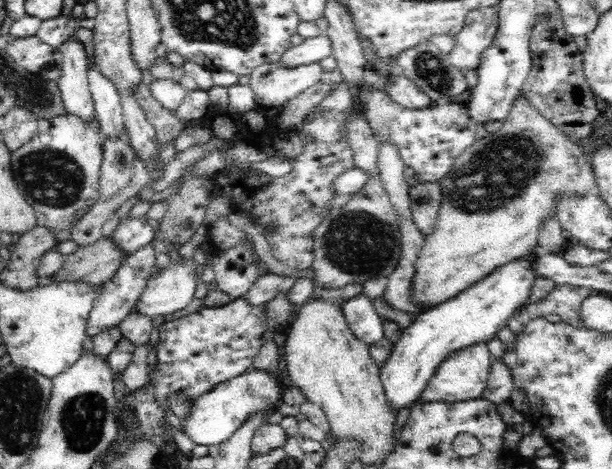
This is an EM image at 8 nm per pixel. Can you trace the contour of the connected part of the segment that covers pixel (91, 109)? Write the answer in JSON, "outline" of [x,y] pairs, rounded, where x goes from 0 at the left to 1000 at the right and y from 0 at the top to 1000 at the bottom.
{"outline":[[[118,77],[95,100],[103,145],[93,179],[108,237],[137,258],[154,258],[158,245],[142,162],[145,141],[137,96]]]}

